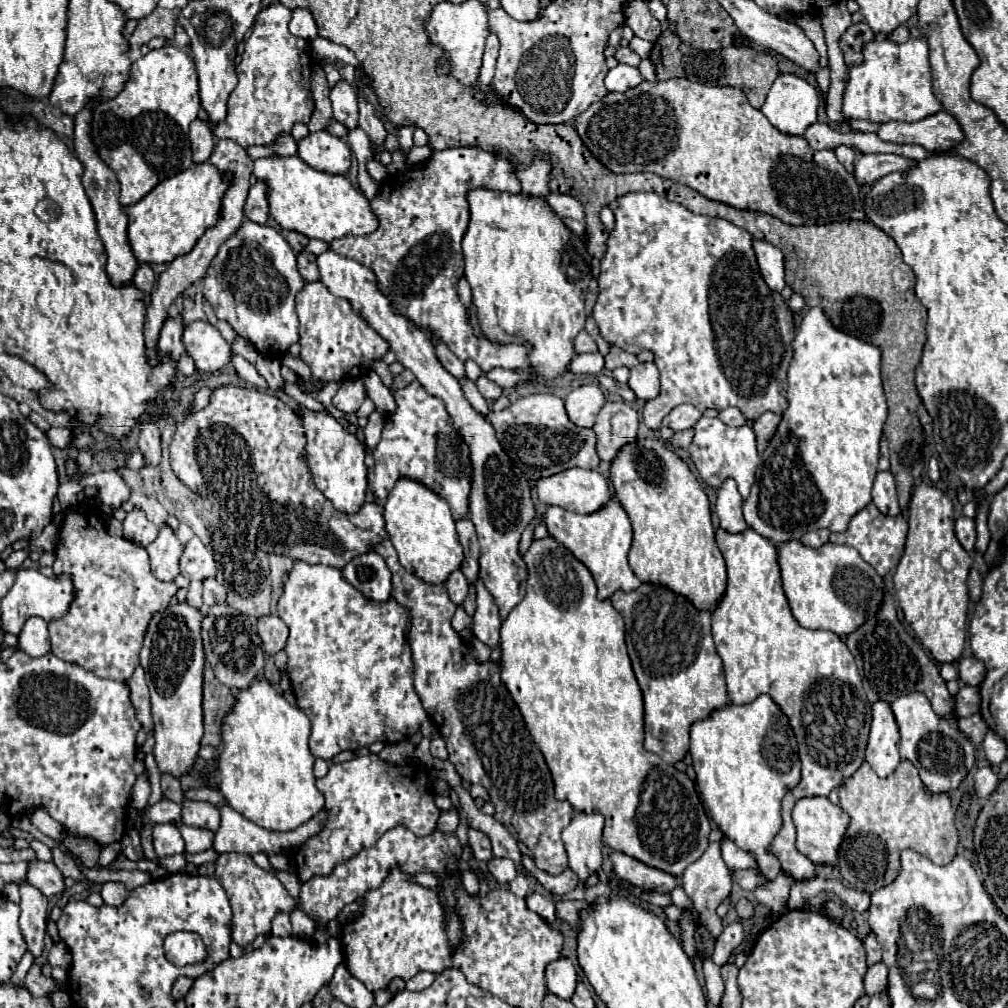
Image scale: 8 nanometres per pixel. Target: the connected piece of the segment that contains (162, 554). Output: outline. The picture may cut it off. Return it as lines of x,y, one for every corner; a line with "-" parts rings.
169,526
161,528
157,540
147,546
151,558
151,572
161,582
173,582
179,576
179,558
183,544
177,540

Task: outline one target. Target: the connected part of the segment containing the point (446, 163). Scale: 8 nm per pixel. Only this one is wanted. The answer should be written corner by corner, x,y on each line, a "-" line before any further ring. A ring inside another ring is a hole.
479,146
433,152
425,168
413,168
391,176
389,184
385,182
377,198
371,200
371,208
381,222
377,232
361,238
335,240
331,244
331,248
355,248
355,260
375,272
379,290
391,300
397,314
427,330
459,360
475,360
483,372
491,372
493,368
525,370
527,348
517,344
501,346
475,336
467,322
465,306
459,302
457,282
463,276
461,238
469,226
467,194
477,188
521,194
517,166
515,160
503,158
501,154
495,156

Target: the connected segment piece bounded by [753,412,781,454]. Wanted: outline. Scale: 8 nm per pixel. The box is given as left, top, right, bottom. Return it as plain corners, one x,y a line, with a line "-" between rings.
765,412
761,414
755,422
753,422
753,430
755,430
755,436
757,436
757,452
761,454
765,450
765,446
769,444
777,424
779,424
781,416
779,414
773,414
773,412

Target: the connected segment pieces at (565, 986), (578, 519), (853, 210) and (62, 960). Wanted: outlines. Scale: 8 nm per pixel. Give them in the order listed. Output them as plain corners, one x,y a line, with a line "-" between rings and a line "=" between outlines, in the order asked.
559,958
545,970
547,988
551,994
559,996
561,1000
569,1000
577,986
577,972
567,958
=
611,498
609,504
593,514
575,514
559,506
549,506
545,512
545,524
549,528
549,534
561,542
565,548
573,552
577,560
581,560
593,574
597,584
597,598
609,600
617,590
633,592
641,586
639,578
633,574
633,570
627,564
627,554
631,548
633,532
631,522
623,506
617,498
=
687,78
667,82
641,82
629,92
609,92
575,118
575,130
589,152
613,174
653,172
693,188
701,196
737,210
755,210
779,218
785,224
831,224
841,220
865,220
861,196
853,174
835,158
833,150
811,150
803,136
777,132
761,110
747,102
741,88
703,86
=
61,940
55,942
53,948
51,948
51,952
49,952
49,964
51,966
61,966
61,968
67,970
71,966
71,962
73,962
73,956
71,956
69,948

